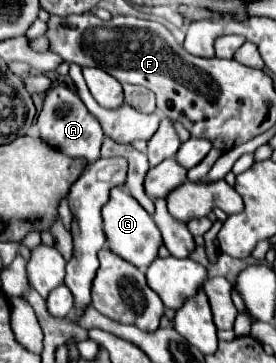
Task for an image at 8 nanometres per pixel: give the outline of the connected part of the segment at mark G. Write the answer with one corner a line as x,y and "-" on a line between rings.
125,187
111,189
111,199
103,207
103,231
107,237
107,247
141,271
145,271
157,259
157,251
163,245
153,217
149,217
149,213
127,193

